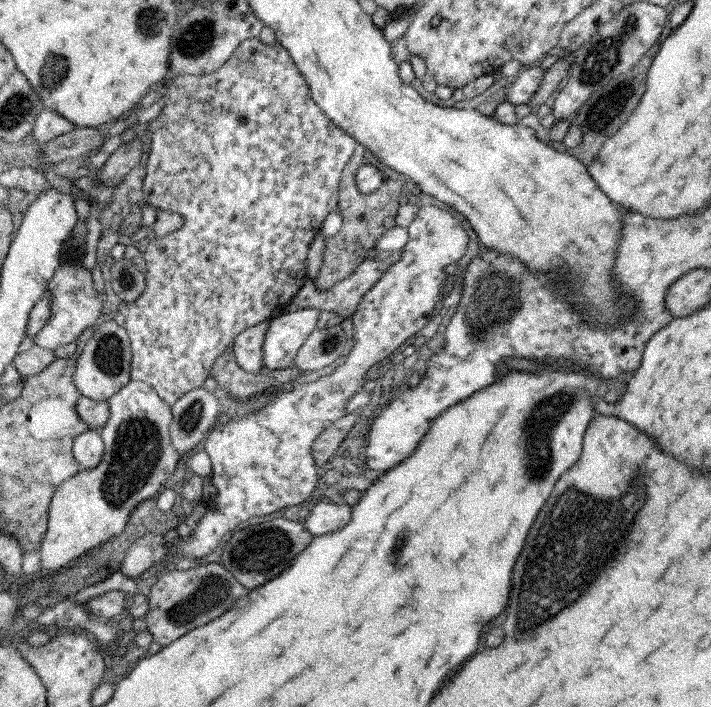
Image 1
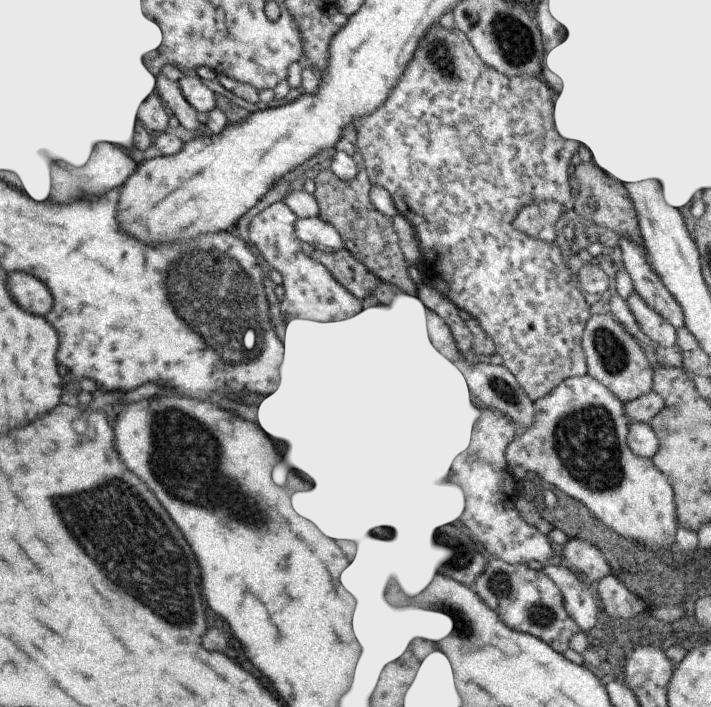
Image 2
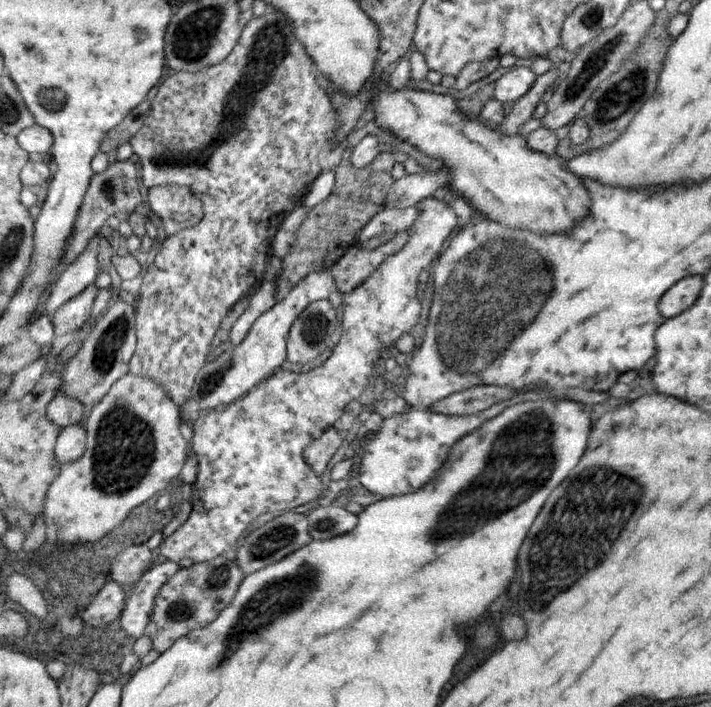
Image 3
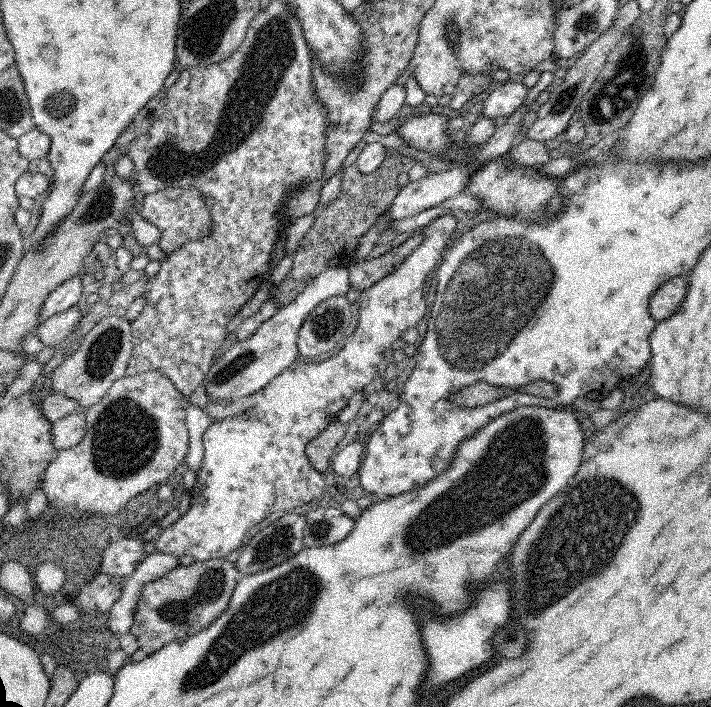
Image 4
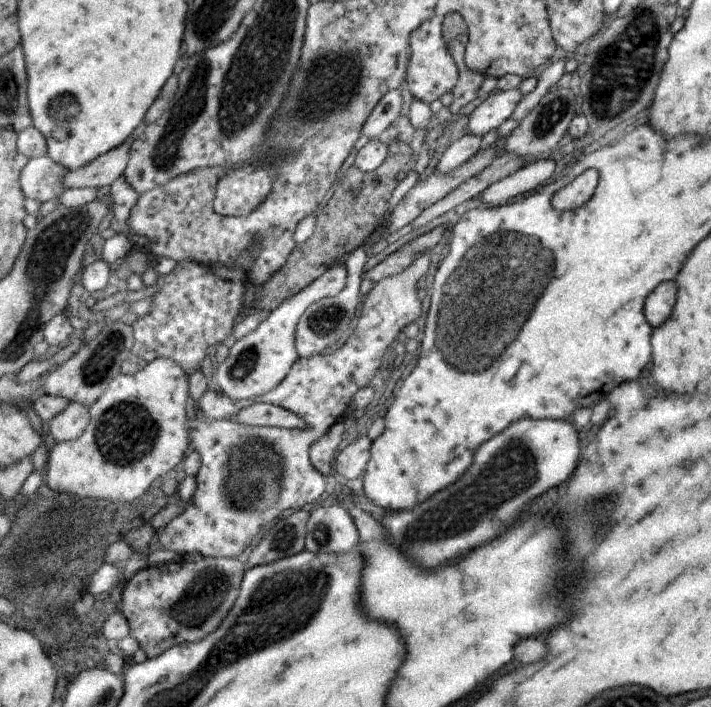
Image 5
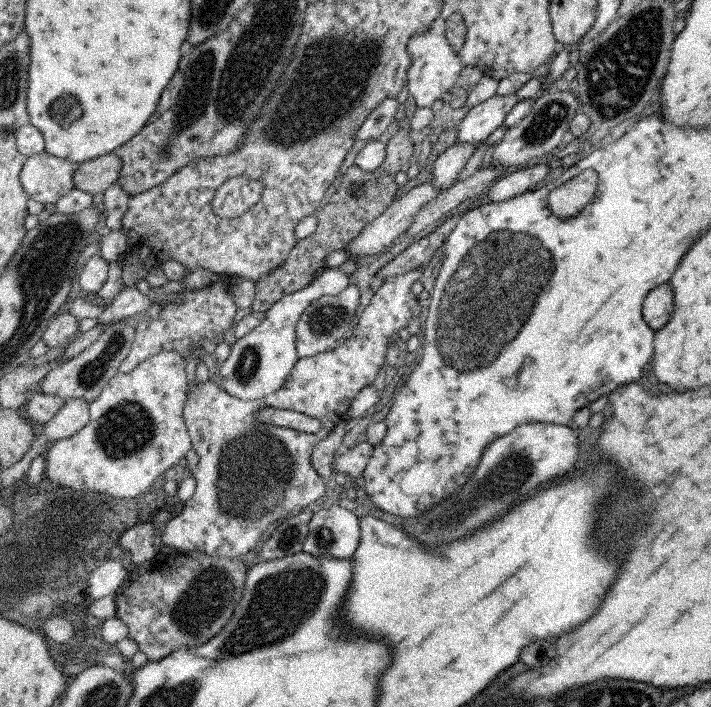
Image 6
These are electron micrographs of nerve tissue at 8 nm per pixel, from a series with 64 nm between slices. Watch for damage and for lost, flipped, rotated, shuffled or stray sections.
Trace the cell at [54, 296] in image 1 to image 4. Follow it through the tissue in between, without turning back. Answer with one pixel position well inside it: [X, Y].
[61, 327]

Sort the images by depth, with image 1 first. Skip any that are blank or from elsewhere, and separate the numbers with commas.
1, 2, 3, 4, 5, 6

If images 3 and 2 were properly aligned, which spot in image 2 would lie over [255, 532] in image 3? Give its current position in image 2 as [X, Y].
[456, 535]

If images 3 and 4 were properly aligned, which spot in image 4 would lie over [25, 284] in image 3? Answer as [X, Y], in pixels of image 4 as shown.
[6, 302]

